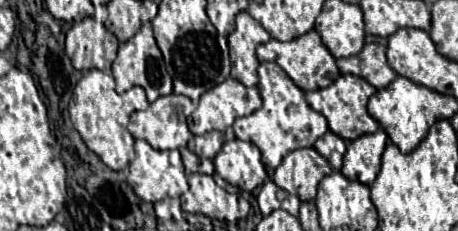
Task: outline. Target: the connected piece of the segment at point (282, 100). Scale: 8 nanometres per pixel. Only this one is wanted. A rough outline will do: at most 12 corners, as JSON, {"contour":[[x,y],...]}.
{"contour":[[275,64],[259,66],[263,106],[235,120],[267,168],[329,128]]}

